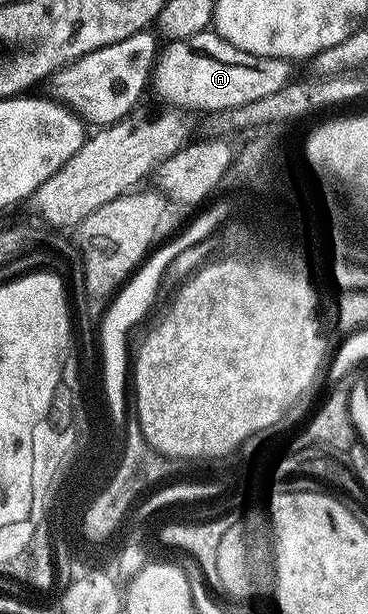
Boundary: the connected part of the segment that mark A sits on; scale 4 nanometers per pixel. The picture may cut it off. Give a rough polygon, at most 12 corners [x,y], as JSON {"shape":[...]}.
{"shape":[[208,29],[158,52],[153,91],[177,109],[273,97],[289,59]]}

